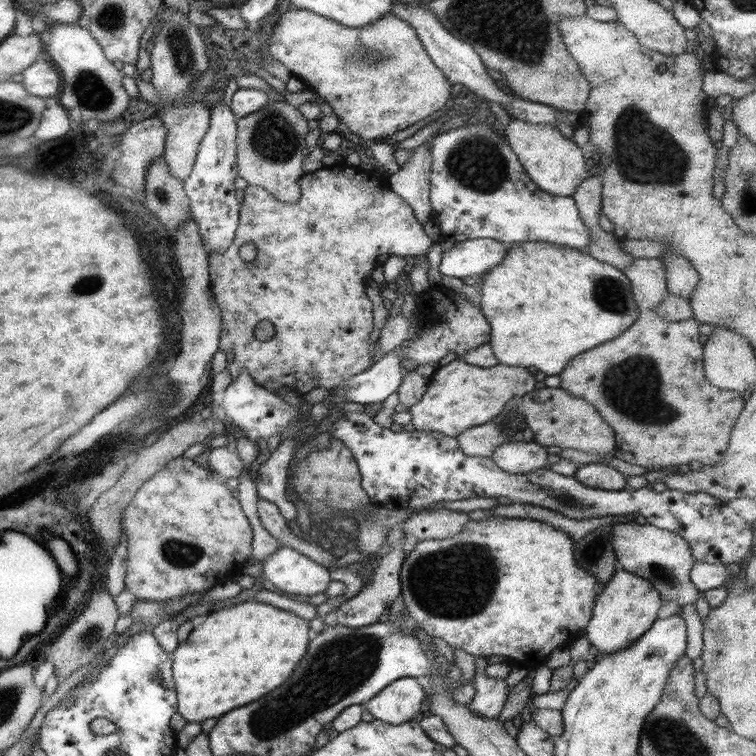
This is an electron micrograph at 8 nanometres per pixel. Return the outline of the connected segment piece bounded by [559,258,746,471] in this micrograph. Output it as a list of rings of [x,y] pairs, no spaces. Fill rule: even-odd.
[[[636,258],[630,266],[621,270],[630,279],[639,308],[638,320],[618,338],[585,350],[570,360],[559,375],[562,380],[560,389],[594,406],[606,425],[614,430],[617,440],[614,456],[624,462],[652,471],[662,470],[669,465],[690,464],[692,460],[702,462],[703,466],[714,466],[723,461],[730,435],[746,400],[743,394],[725,392],[706,381],[703,344],[698,341],[702,335],[698,330],[700,322],[694,318],[672,322],[657,313],[656,308],[669,295],[663,263],[660,258]]]

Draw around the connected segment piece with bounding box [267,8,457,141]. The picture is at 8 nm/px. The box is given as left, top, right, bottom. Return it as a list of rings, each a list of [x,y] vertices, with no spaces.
[[[291,9],[285,14],[282,14],[282,18],[276,22],[276,25],[272,29],[272,33],[268,36],[268,52],[278,62],[281,62],[288,68],[292,75],[300,77],[307,84],[307,88],[312,90],[315,96],[320,96],[335,110],[338,117],[342,119],[342,124],[346,124],[350,129],[350,132],[357,134],[364,140],[378,140],[379,138],[386,138],[386,136],[392,136],[424,118],[428,118],[430,114],[434,114],[436,110],[440,110],[442,106],[455,97],[457,89],[446,80],[444,73],[432,62],[432,59],[428,56],[428,53],[424,50],[421,40],[418,38],[417,32],[404,21],[397,18],[393,12],[384,14],[382,18],[378,18],[376,22],[370,22],[368,26],[362,27],[348,27],[338,24],[338,22],[324,19],[322,16],[315,14],[311,11]]]

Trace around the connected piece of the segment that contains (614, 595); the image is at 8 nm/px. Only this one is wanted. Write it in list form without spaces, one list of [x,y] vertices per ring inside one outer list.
[[[617,570],[594,600],[592,618],[584,630],[592,647],[603,655],[612,654],[634,644],[658,619],[658,610],[664,601],[655,586],[630,571]]]

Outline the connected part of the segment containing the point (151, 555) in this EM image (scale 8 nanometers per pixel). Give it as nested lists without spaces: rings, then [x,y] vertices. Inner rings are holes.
[[[180,456],[171,460],[162,470],[159,470],[150,480],[147,480],[138,490],[126,510],[123,510],[122,528],[128,536],[128,566],[125,577],[125,586],[136,598],[164,602],[168,599],[177,599],[185,594],[201,593],[208,591],[213,586],[227,583],[238,573],[242,572],[245,564],[250,559],[253,551],[253,530],[247,516],[244,515],[241,505],[236,500],[234,493],[227,485],[217,479],[217,475],[208,467],[196,465],[192,459],[184,459]]]

